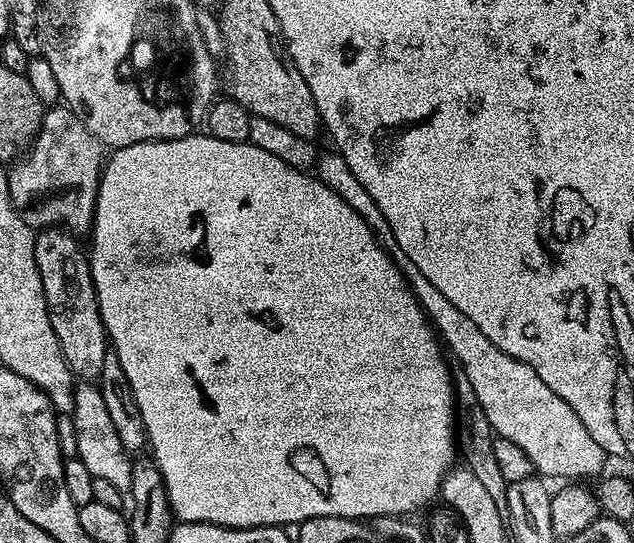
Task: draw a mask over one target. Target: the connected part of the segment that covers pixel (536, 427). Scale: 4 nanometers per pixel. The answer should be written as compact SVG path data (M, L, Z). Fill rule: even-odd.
M333 148L323 149L318 156L316 177L325 186L332 188L332 192L336 192L336 196L340 196L340 200L352 208L352 212L365 220L368 228L372 228L381 242L383 250L393 252L394 261L409 282L410 291L418 297L422 310L430 319L430 325L434 327L449 355L451 352L463 370L464 379L471 385L493 433L504 440L512 440L512 444L521 448L543 479L570 480L573 474L601 475L602 465L608 461L607 452L600 448L600 444L596 444L596 440L592 440L580 416L576 416L576 412L572 412L572 408L568 408L568 404L564 404L564 400L560 400L560 396L556 396L556 392L552 392L552 388L548 388L548 384L544 384L544 380L540 380L540 376L528 368L528 364L500 352L500 348L496 348L496 344L492 344L492 340L488 340L488 336L484 336L484 332L480 332L480 328L476 328L476 324L472 324L472 320L468 320L468 316L464 316L464 312L460 312L460 308L456 308L456 304L452 304L444 292L437 290L432 280L428 280L428 276L424 276L424 272L420 272L420 268L416 268L408 256L404 256L404 252L398 249L388 220L384 220L384 212L376 208L376 200L372 200L364 184L356 180L344 156Z

